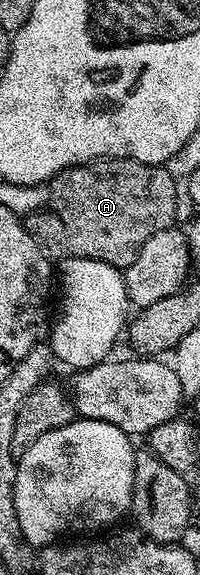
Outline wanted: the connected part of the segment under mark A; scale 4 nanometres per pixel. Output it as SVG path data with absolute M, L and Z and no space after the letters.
M105 158L87 162L83 166L70 166L51 179L49 208L61 216L65 228L67 254L76 258L92 258L108 262L110 266L125 268L133 264L137 252L153 236L153 232L172 229L176 225L175 209L181 202L181 190L175 187L175 178L166 165L150 166L134 162L132 158Z

